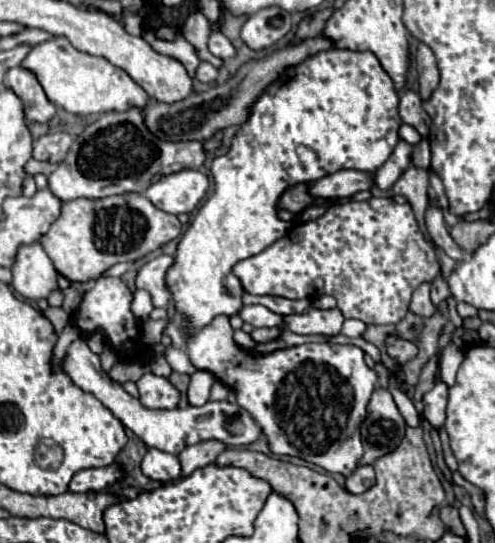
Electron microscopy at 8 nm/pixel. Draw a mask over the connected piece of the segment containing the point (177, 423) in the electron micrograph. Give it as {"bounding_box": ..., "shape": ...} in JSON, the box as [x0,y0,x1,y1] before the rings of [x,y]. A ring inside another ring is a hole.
{"bounding_box":[65,338,263,454],"shape":[[[77,338],[65,354],[65,372],[71,376],[71,380],[83,388],[85,392],[91,392],[97,396],[121,422],[125,428],[133,430],[149,448],[157,448],[169,454],[179,454],[185,446],[197,444],[199,440],[219,440],[227,446],[247,446],[263,436],[257,422],[239,406],[229,402],[207,402],[205,406],[187,406],[187,408],[173,408],[173,410],[149,410],[143,408],[141,402],[133,396],[129,396],[121,384],[113,382],[107,372],[103,372],[99,364],[99,356],[89,350],[87,342],[83,338]],[[239,422],[239,424],[235,424]],[[241,426],[241,428],[239,428]]]}

